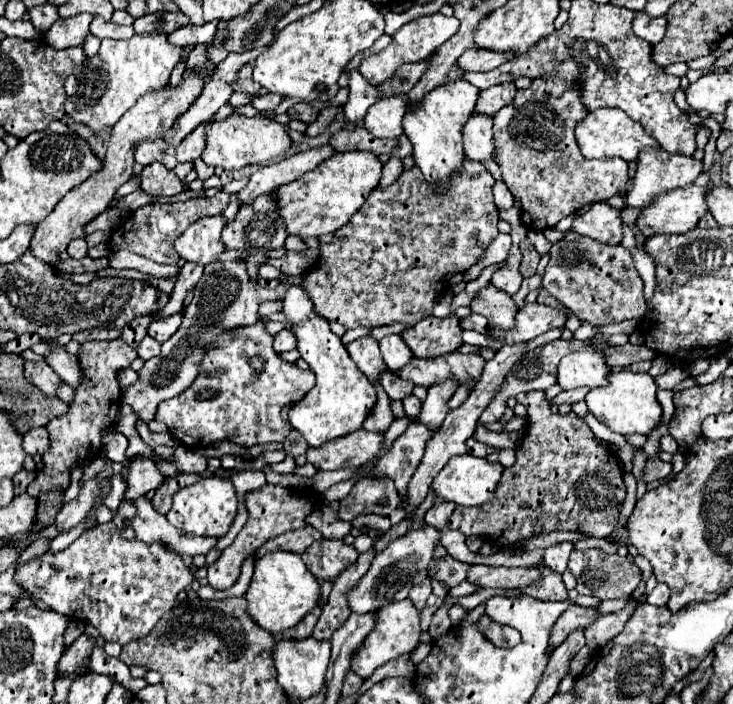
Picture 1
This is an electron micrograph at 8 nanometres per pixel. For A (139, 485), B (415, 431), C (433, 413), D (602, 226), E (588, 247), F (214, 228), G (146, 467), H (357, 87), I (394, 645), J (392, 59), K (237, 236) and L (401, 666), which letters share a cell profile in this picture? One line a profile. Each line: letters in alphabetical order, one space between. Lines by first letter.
A G
B
C
D
E
F
H
I
J
K
L

